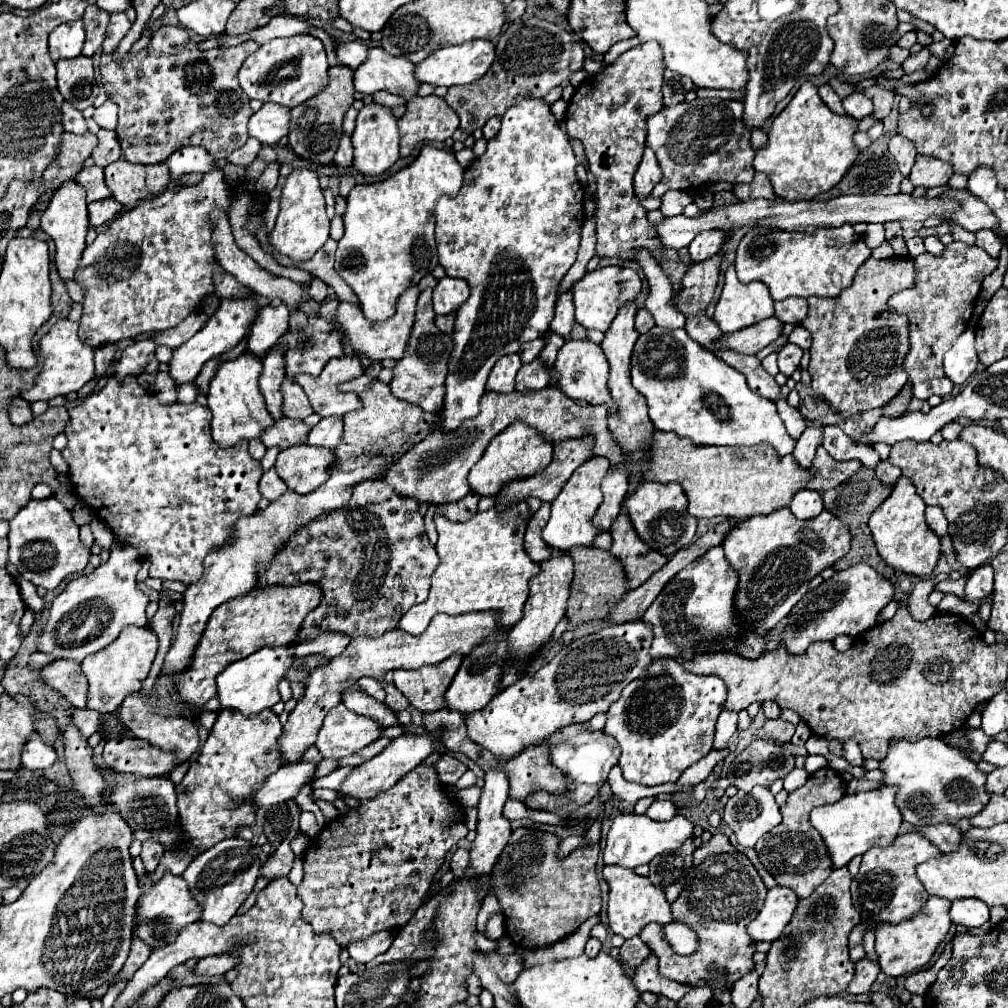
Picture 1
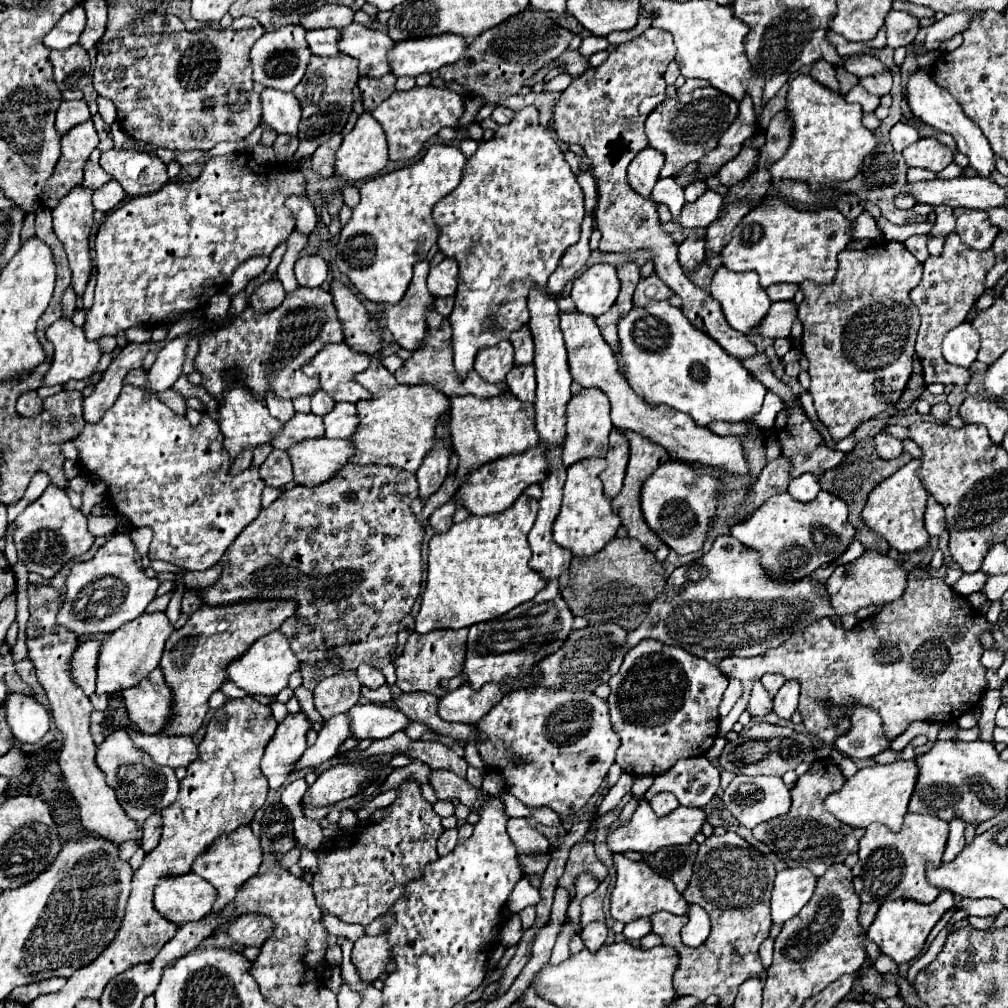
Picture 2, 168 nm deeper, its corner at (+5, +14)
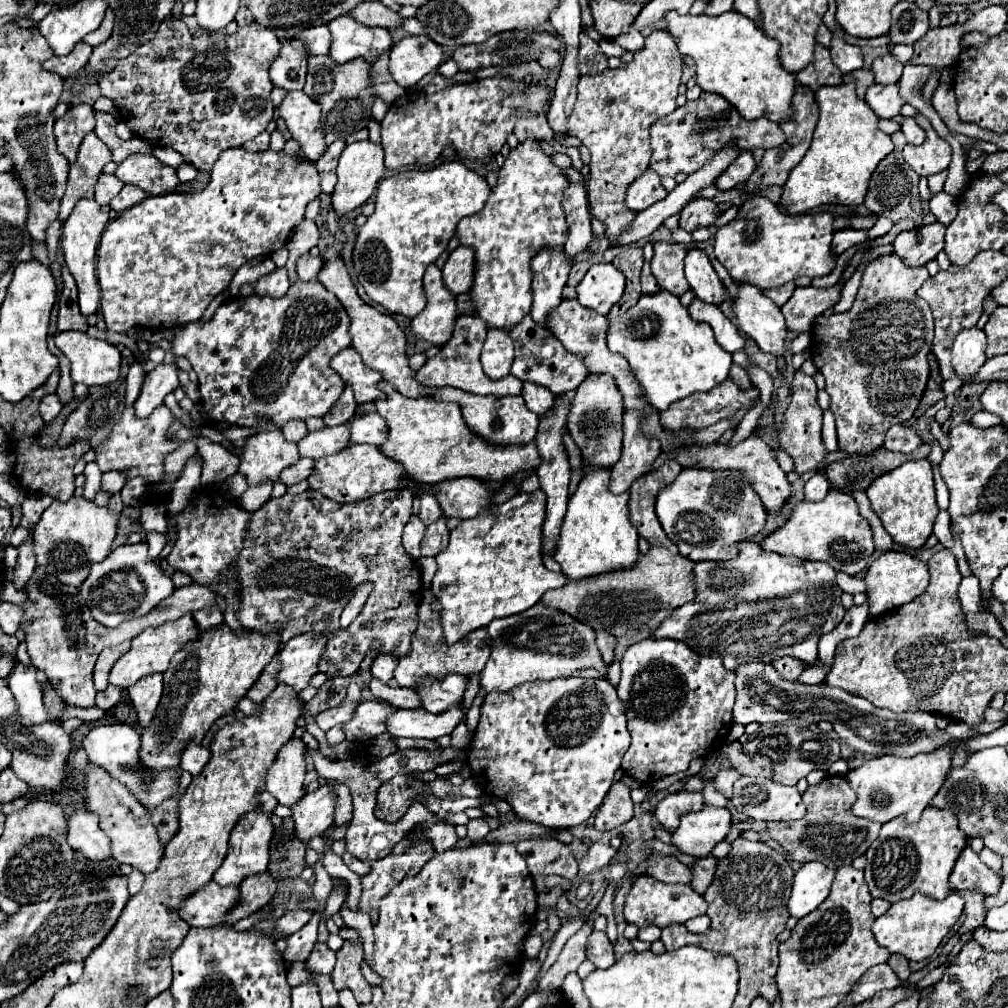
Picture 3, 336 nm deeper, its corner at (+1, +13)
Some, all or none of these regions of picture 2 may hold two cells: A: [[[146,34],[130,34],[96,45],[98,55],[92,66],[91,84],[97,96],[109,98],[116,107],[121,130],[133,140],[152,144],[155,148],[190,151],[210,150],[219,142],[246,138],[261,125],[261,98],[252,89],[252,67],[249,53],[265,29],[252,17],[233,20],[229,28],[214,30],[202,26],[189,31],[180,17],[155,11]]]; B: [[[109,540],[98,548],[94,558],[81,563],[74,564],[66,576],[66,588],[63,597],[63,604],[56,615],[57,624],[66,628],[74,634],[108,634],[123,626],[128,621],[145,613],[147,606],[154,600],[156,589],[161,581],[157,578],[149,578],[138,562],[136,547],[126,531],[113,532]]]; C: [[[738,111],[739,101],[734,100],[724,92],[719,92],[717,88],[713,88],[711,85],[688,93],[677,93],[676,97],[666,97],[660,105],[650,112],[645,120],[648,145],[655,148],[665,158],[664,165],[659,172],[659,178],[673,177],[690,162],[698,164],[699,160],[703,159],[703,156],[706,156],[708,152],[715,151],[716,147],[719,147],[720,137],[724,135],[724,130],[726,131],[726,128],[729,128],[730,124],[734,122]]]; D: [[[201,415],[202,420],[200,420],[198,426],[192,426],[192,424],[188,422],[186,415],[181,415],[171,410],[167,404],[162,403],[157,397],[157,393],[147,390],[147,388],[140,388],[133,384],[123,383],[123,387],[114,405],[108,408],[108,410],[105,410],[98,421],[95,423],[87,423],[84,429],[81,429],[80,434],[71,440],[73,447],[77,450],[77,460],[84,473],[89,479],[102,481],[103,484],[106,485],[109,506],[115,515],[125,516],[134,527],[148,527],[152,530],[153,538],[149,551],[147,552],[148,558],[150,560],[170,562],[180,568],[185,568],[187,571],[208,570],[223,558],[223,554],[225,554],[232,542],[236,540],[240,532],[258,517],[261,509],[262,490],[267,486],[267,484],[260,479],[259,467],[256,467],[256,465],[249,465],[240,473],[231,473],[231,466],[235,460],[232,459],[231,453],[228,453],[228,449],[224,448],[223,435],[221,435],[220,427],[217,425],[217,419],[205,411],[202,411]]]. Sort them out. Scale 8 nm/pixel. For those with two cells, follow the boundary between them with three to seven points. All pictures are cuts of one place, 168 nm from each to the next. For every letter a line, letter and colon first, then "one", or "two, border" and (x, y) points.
A: one
B: one
C: one
D: one

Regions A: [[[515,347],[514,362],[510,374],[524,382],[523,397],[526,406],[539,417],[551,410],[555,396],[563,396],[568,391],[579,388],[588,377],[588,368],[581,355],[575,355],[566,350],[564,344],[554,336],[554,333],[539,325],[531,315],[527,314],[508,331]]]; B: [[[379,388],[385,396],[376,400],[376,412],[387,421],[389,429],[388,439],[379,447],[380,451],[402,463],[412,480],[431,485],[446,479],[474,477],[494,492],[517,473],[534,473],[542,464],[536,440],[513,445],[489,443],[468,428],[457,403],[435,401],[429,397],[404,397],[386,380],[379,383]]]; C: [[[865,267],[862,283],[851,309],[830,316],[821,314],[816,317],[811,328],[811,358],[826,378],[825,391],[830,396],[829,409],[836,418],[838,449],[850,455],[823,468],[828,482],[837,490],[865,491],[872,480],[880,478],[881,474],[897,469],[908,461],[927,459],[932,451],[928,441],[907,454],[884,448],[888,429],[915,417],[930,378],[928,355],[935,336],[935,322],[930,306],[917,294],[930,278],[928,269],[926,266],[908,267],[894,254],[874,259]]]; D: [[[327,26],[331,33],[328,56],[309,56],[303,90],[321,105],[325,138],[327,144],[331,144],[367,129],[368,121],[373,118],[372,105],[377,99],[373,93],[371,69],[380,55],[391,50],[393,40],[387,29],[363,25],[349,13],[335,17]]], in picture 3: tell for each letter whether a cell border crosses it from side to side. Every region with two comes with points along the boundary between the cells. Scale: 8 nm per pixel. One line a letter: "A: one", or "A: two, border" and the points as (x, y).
A: two, border (524, 382), (530, 381), (541, 384), (555, 395)
B: one
C: two, border (883, 446), (868, 455), (850, 456)
D: two, border (326, 56), (339, 63), (361, 56), (372, 64)

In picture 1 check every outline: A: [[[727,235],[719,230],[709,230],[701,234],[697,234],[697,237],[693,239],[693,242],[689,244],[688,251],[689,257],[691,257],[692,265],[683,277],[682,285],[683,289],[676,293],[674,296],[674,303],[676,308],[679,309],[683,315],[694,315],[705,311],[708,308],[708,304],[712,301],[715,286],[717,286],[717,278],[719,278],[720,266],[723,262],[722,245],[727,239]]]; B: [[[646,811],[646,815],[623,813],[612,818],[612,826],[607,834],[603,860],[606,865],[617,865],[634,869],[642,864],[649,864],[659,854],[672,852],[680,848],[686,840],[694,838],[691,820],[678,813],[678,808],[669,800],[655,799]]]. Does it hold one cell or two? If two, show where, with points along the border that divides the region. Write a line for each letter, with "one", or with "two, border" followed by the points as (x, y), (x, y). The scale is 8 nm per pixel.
A: two, border (721, 250), (706, 259), (692, 263)
B: two, border (677, 812), (672, 818), (664, 821), (658, 821), (645, 815)

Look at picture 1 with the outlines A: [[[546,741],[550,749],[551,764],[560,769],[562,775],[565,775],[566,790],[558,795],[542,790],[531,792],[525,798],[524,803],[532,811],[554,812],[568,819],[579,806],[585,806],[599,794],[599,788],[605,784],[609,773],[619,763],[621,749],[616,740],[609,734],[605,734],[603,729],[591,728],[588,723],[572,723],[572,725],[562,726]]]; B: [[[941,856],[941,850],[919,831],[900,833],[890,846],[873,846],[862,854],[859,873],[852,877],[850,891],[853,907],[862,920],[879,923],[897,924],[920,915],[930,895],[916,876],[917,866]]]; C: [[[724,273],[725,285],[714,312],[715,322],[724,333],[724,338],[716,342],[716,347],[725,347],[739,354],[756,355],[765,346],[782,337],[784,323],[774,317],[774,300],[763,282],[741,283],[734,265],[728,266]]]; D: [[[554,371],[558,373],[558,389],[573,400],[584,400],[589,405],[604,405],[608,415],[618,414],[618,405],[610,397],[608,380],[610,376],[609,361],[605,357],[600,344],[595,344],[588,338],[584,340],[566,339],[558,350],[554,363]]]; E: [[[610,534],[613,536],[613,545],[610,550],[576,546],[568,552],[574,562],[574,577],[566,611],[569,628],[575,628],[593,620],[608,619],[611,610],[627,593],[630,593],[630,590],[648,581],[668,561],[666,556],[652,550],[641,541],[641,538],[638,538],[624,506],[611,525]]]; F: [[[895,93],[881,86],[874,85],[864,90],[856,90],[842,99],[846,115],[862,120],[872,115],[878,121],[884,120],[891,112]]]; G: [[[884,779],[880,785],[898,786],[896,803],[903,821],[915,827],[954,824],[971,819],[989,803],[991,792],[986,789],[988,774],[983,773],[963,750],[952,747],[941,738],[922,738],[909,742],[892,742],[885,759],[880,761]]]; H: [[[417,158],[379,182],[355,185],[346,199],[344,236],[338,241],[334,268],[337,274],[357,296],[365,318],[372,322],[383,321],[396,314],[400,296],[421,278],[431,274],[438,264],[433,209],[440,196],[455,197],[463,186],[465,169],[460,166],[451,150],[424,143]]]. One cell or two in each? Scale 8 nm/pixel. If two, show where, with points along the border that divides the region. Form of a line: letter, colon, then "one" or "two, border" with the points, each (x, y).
A: one
B: one
C: two, border (773, 317), (766, 317), (742, 329), (724, 334)
D: one
E: two, border (609, 551), (621, 562), (626, 582), (631, 589)
F: two, border (861, 90), (873, 104), (872, 114)
G: one
H: one

